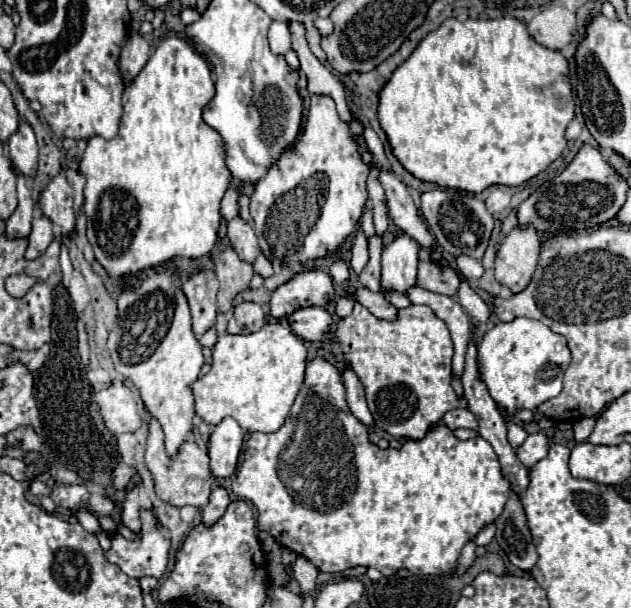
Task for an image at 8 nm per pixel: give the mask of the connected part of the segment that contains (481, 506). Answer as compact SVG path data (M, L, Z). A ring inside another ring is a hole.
M314 359L306 367L306 379L304 385L290 409L290 415L286 417L286 423L274 431L274 433L250 433L244 449L244 461L240 465L240 471L236 479L232 481L232 495L242 501L250 501L258 511L258 529L270 533L280 547L290 549L296 555L306 557L316 569L324 573L338 573L350 567L374 567L382 575L394 575L400 569L410 571L412 575L442 575L452 577L454 567L458 565L462 547L474 539L474 535L484 527L494 523L494 519L502 513L506 499L510 495L510 483L502 477L498 457L488 441L482 437L474 437L468 441L460 441L454 437L454 433L446 425L438 425L426 433L420 441L406 441L400 451L394 449L380 449L378 445L370 443L366 427L350 413L346 405L346 389L342 383L342 377L334 365L330 365L326 359Z

